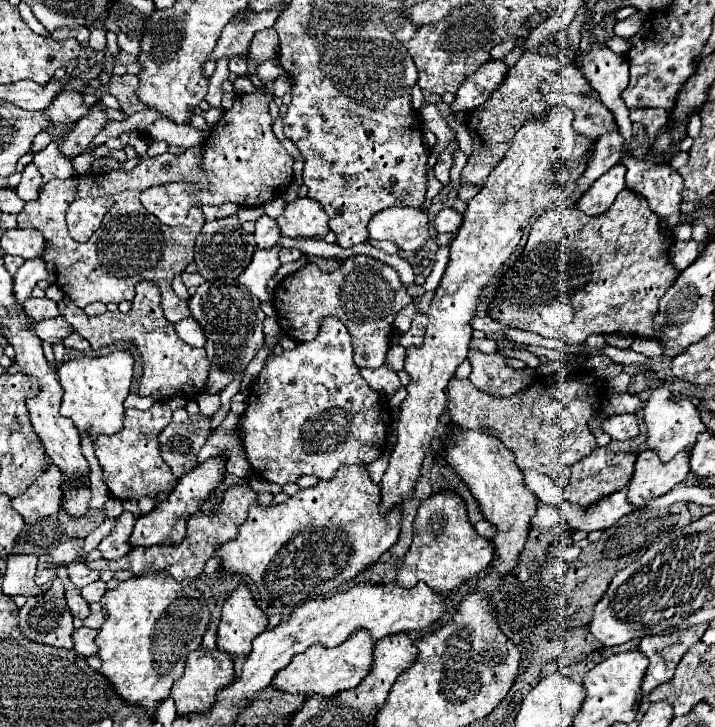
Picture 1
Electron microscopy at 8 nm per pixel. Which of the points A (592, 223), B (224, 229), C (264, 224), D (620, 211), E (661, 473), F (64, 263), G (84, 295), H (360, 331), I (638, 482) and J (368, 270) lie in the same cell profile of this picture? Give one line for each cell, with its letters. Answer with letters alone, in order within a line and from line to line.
A D
B
C
E I
F G
H J

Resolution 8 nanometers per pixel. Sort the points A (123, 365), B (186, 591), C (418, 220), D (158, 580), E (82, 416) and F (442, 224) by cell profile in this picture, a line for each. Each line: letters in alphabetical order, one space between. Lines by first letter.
A E
B D
C
F

